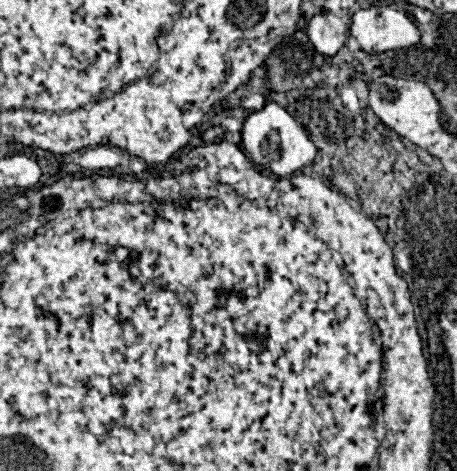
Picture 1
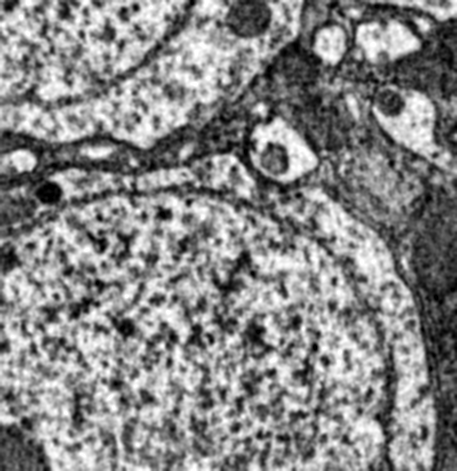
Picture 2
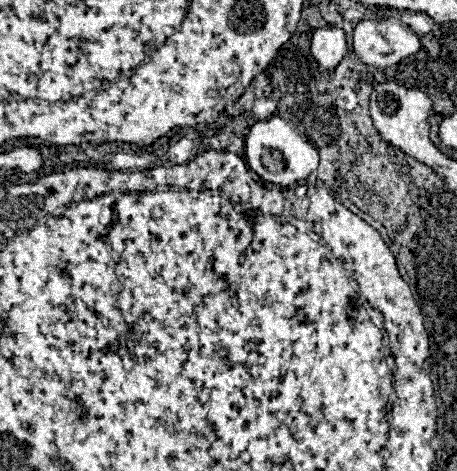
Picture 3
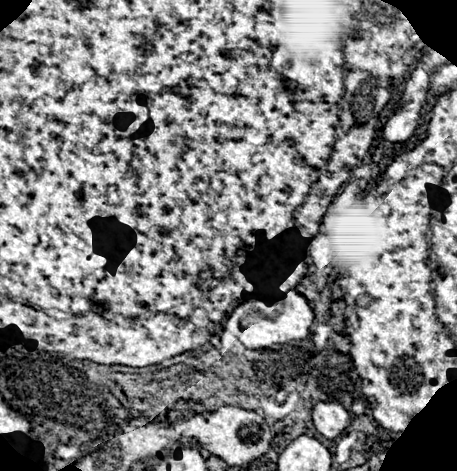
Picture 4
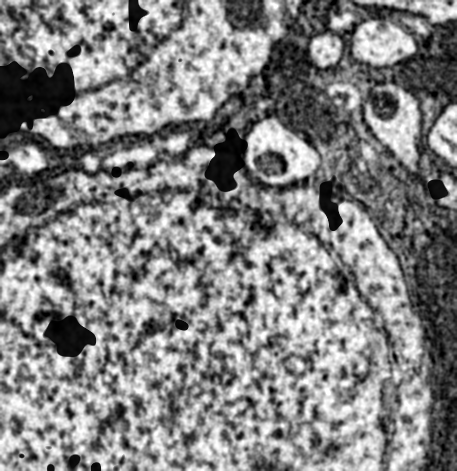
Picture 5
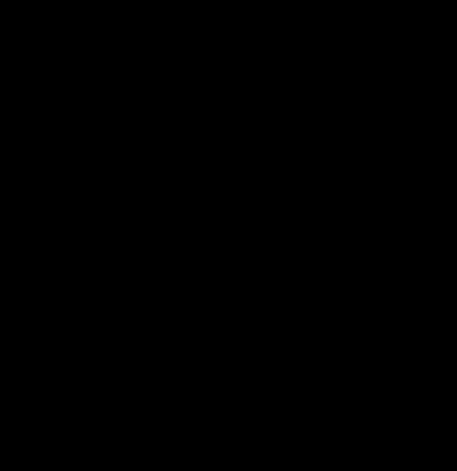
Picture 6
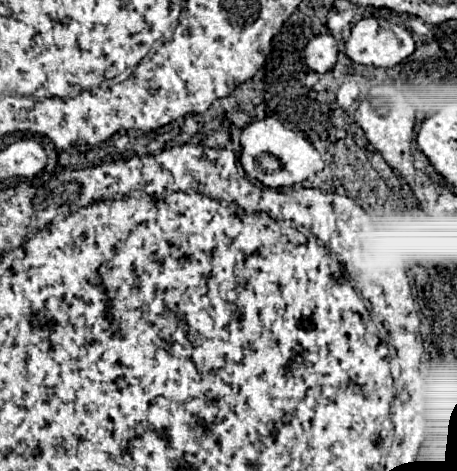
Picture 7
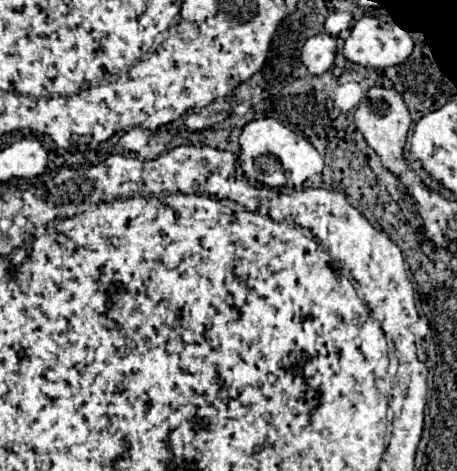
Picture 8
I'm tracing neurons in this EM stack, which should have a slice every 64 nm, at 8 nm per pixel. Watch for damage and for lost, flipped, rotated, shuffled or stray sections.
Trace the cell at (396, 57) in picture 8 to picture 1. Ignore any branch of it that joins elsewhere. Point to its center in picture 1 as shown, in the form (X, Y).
(381, 30)

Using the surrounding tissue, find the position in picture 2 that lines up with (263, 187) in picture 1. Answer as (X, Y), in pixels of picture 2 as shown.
(267, 196)

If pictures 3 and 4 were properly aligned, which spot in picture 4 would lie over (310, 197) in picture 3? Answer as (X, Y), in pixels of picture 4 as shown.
(202, 331)

